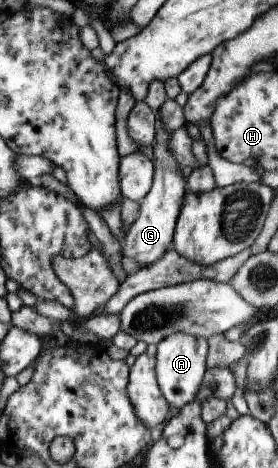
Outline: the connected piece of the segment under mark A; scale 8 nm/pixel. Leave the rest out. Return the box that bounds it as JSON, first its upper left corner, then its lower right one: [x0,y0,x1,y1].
[155,332,207,409]

